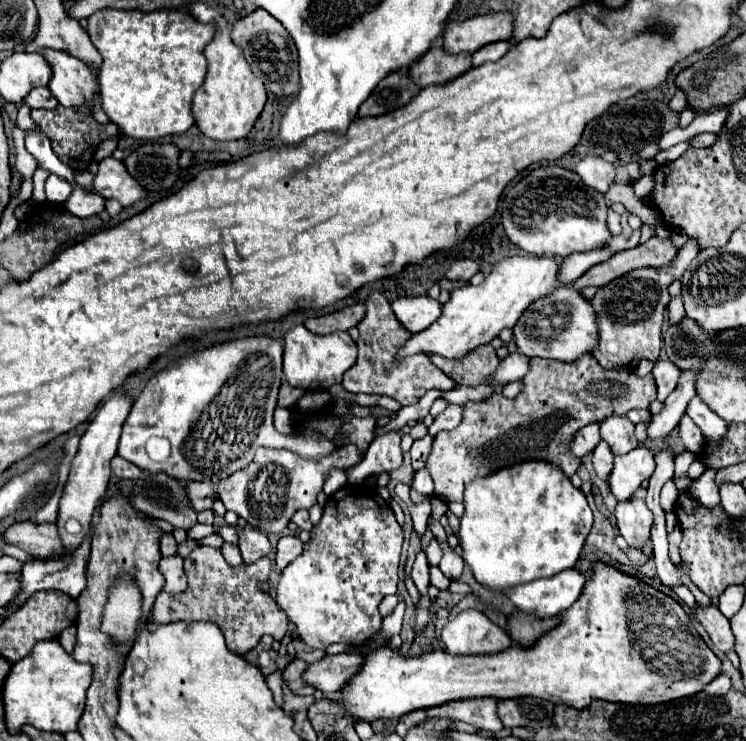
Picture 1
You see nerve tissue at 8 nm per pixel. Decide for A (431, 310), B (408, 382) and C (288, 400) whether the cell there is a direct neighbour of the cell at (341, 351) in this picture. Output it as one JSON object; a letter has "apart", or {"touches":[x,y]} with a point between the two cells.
{"A":"apart","B":{"touches":[354,362]},"C":{"touches":[293,385]}}

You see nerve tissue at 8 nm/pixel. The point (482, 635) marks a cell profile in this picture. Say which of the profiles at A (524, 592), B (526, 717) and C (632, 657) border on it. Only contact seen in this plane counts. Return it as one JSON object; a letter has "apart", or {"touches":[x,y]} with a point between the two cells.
{"A":"apart","B":"apart","C":{"touches":[477,654]}}

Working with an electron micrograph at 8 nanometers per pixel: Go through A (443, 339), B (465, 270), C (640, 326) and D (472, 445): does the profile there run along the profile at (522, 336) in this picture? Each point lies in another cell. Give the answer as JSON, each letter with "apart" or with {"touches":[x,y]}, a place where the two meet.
{"A":{"touches":[535,301]},"B":"apart","C":{"touches":[596,325]},"D":{"touches":[558,360]}}

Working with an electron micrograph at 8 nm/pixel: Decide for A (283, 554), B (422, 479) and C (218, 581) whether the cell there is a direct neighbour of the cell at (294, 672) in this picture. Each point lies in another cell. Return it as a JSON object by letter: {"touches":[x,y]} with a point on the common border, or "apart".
{"A":"apart","B":"apart","C":"apart"}

